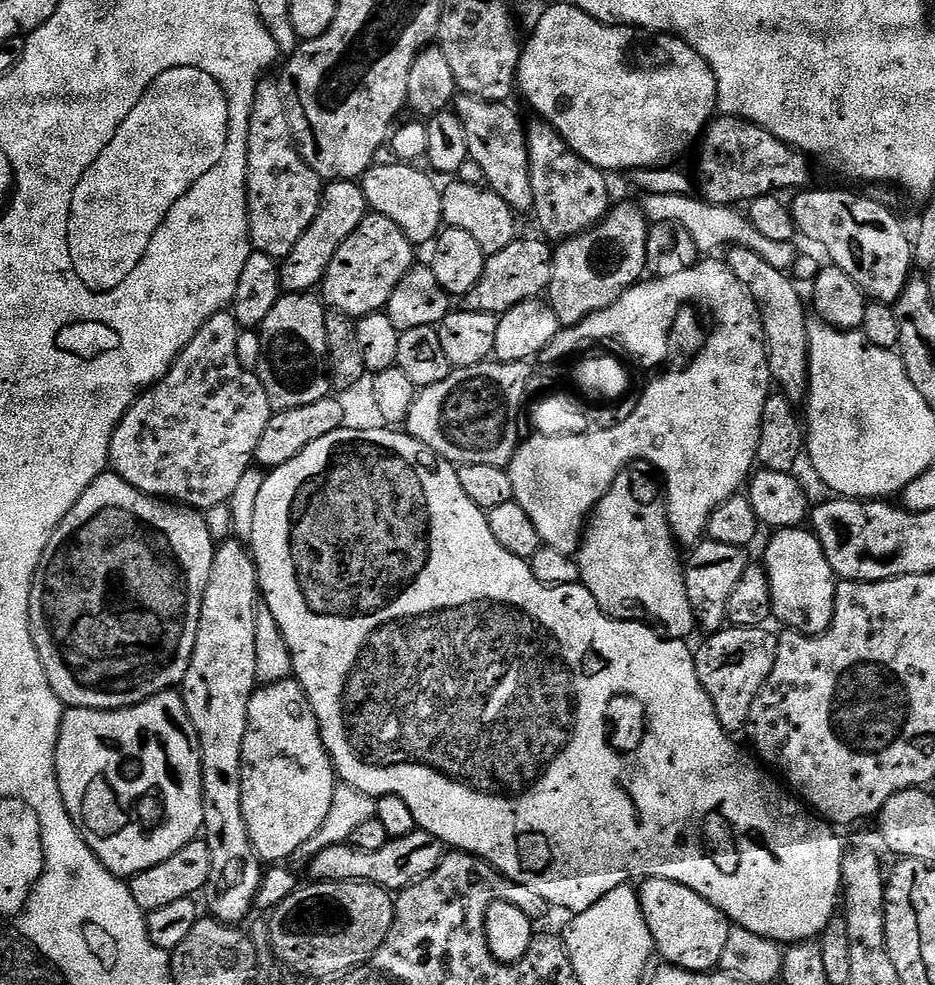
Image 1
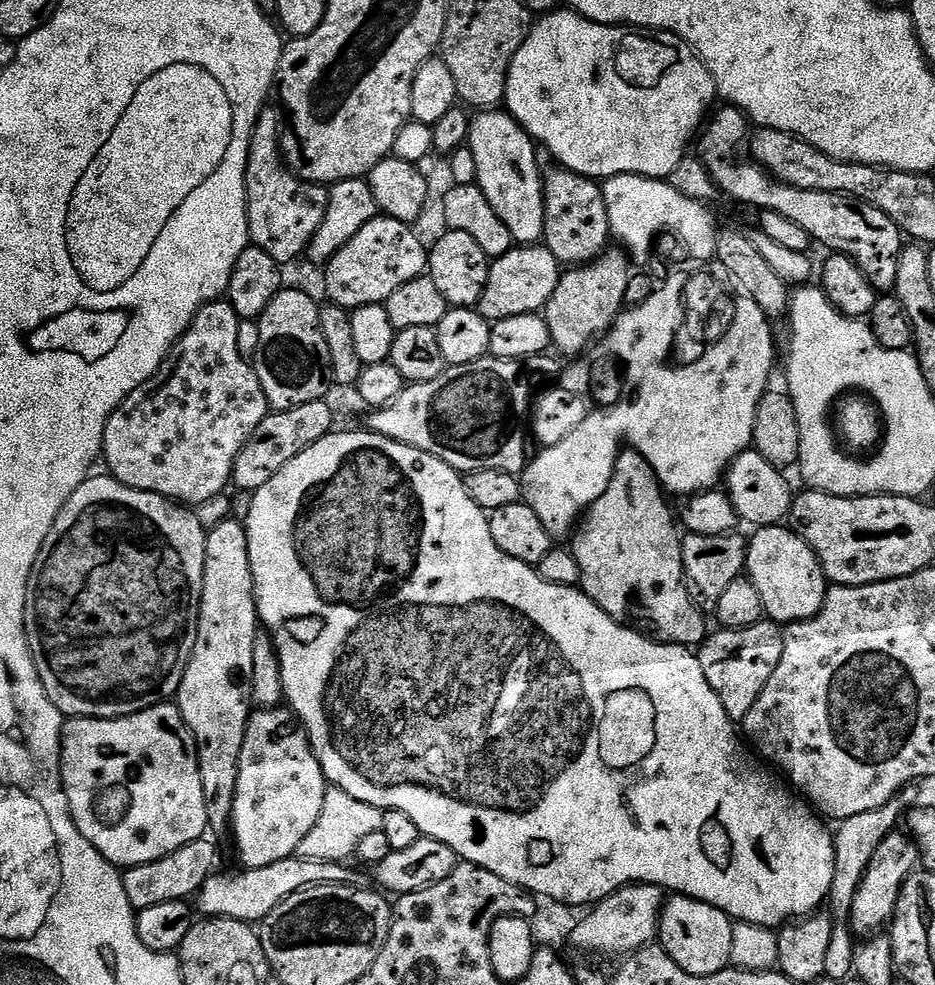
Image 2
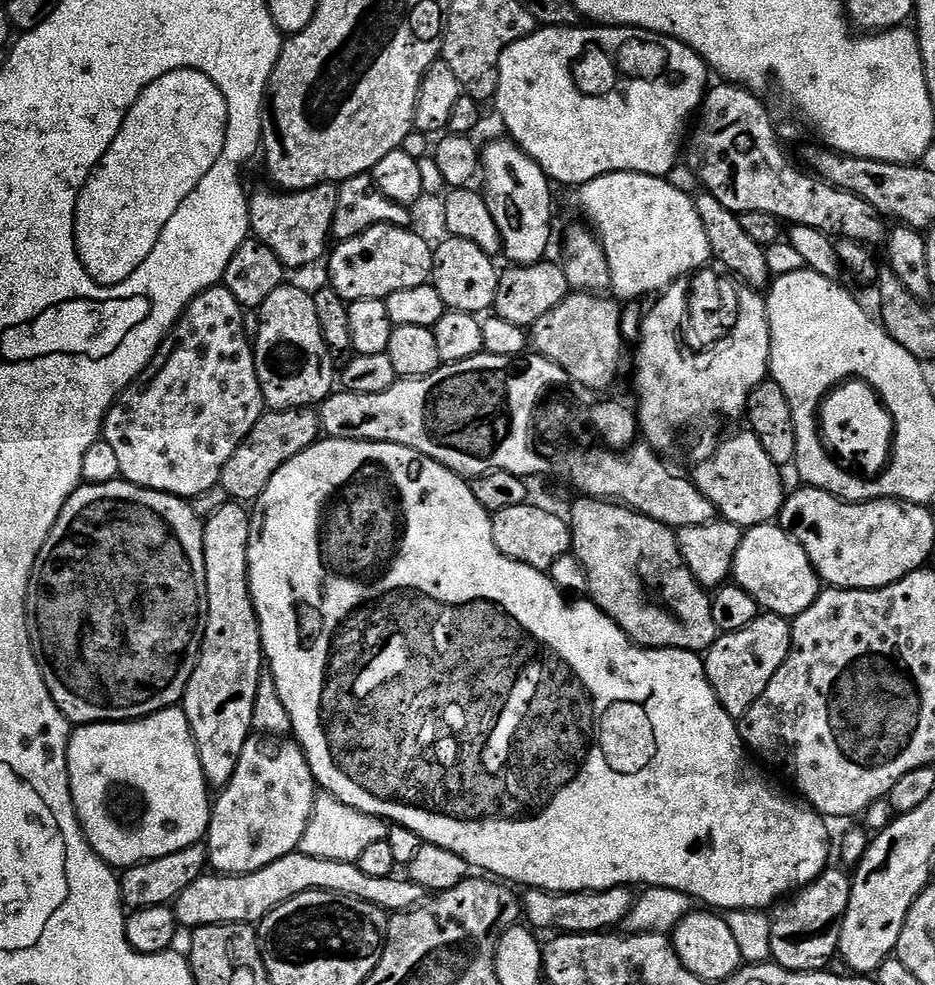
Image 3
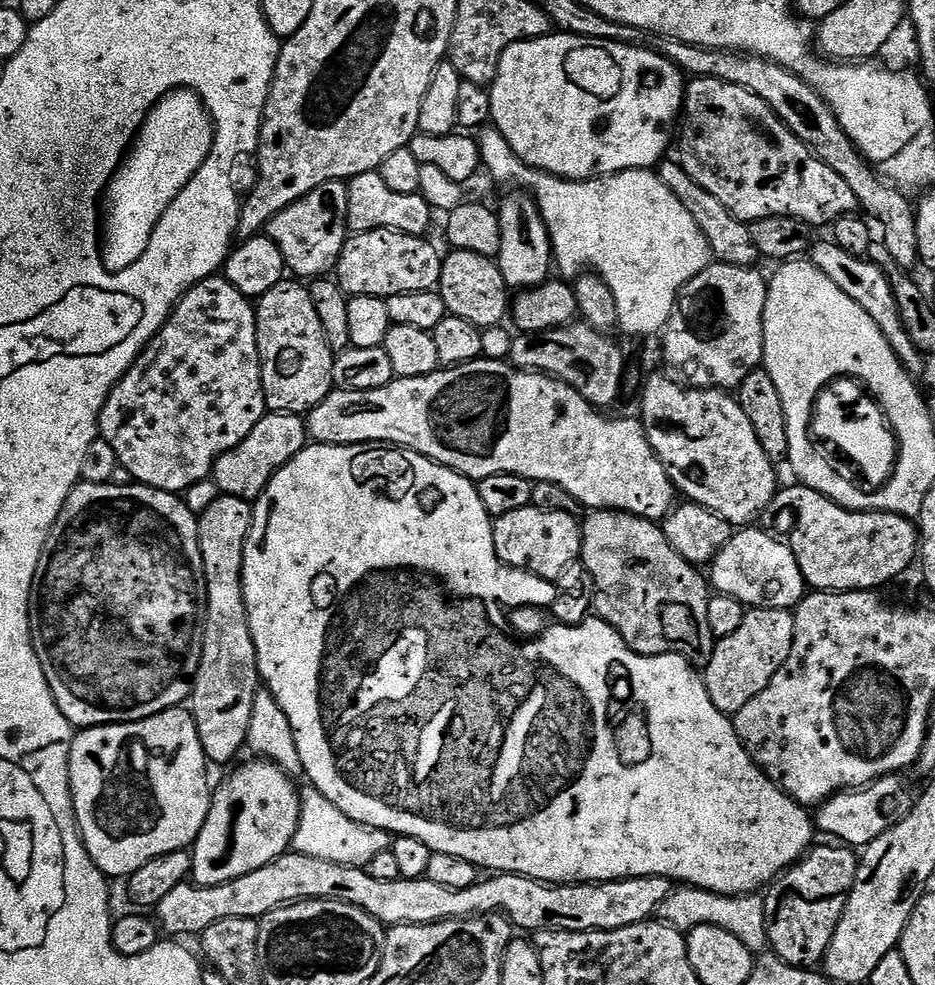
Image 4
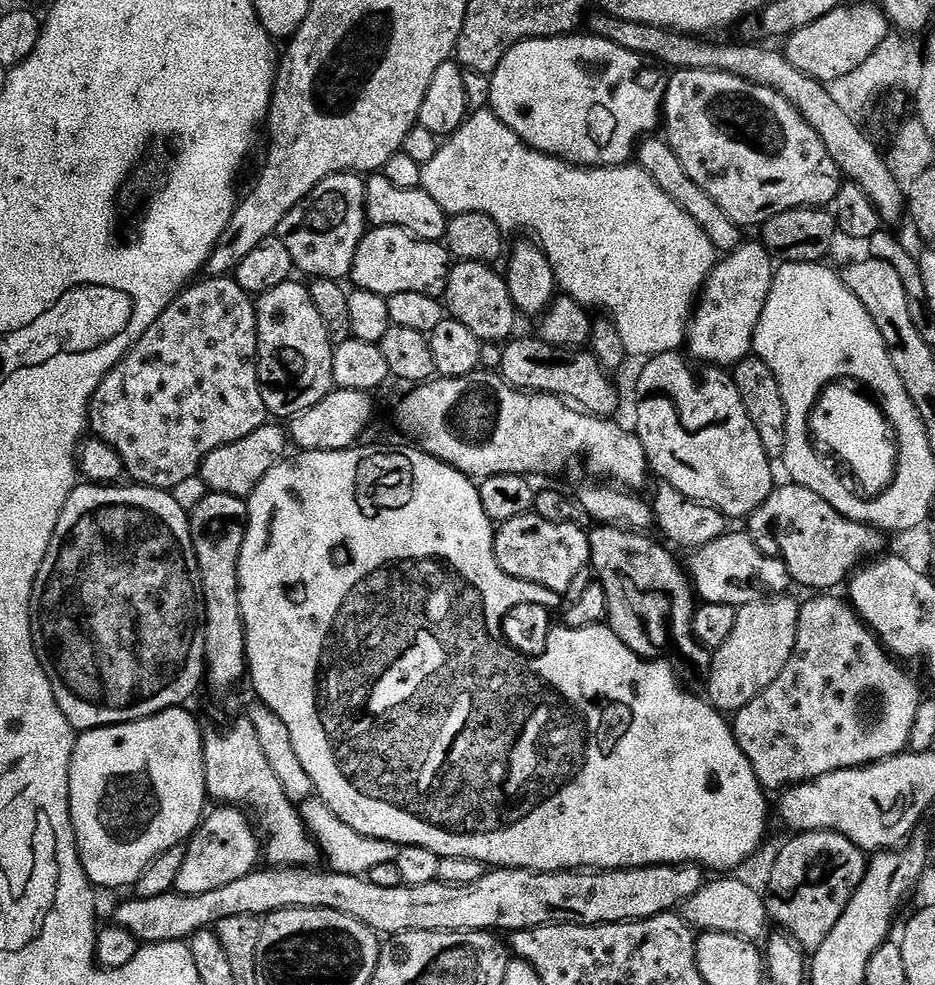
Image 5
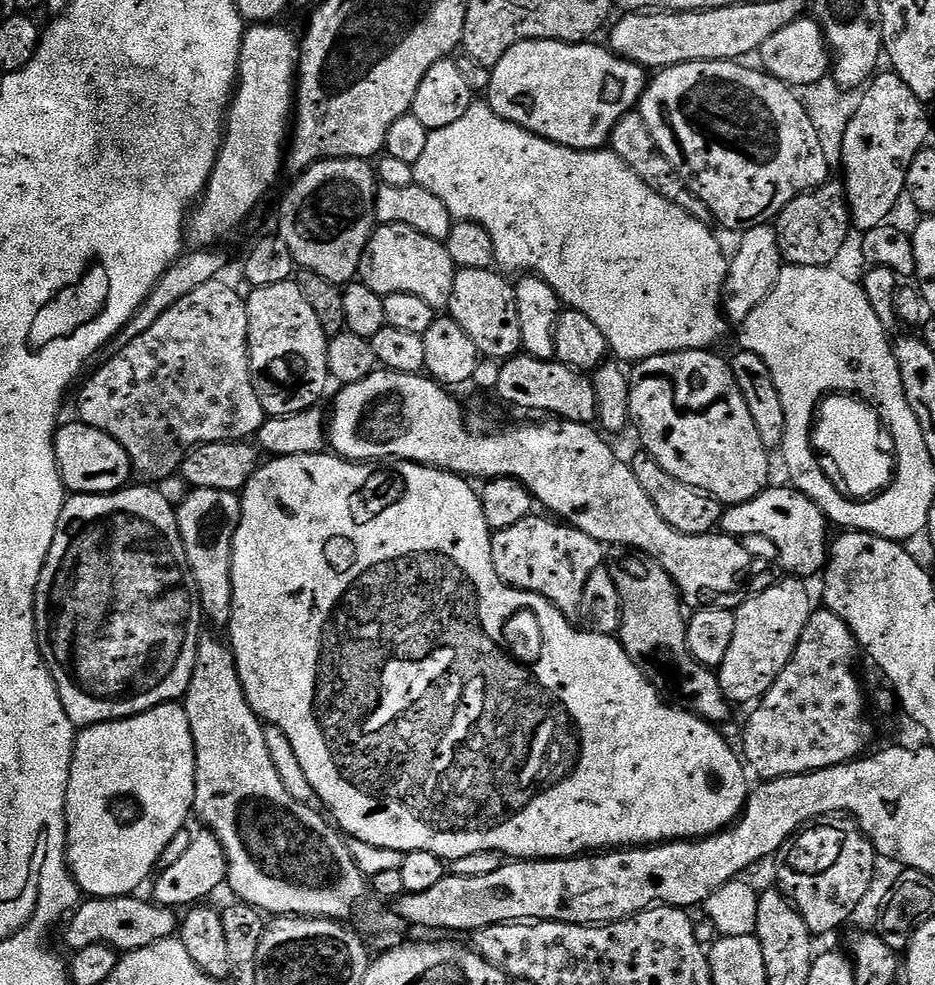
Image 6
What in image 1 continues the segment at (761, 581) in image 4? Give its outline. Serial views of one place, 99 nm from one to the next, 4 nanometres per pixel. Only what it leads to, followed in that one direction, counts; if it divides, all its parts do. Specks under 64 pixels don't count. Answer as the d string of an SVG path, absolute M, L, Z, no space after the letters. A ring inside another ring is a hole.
M807 527L781 528L771 533L772 541L764 552L762 563L768 572L768 581L772 590L772 615L784 623L785 629L801 632L807 636L820 636L832 624L834 606L836 605L836 585L838 577L830 566L826 554L822 550L816 533Z

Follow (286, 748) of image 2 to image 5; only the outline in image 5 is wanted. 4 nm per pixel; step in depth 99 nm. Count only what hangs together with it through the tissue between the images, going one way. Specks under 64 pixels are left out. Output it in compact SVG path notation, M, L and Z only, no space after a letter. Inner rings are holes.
M216 806L200 821L200 827L192 833L186 844L186 862L182 862L182 870L178 873L175 891L183 896L207 894L209 890L218 890L218 886L226 886L246 874L250 874L257 867L256 859L262 856L262 844L250 823L249 817L241 809L227 806Z

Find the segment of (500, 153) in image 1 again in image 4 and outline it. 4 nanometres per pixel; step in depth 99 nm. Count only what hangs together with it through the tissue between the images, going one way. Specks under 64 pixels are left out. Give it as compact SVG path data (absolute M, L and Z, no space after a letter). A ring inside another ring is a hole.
M512 190L508 197L498 207L500 229L502 230L502 246L498 263L502 278L509 289L523 290L537 288L539 284L549 279L554 268L552 243L546 230L546 222L538 210L536 201L520 190Z

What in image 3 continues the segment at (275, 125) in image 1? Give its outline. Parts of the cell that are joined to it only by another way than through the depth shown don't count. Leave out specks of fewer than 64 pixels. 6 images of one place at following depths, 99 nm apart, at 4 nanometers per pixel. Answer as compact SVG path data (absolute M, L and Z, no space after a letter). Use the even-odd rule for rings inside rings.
M319 184L316 188L307 188L301 192L271 191L251 193L248 201L251 235L270 246L270 250L274 250L274 254L278 254L284 263L285 269L304 268L307 264L318 263L320 259L321 263L332 240L339 187L336 184Z

